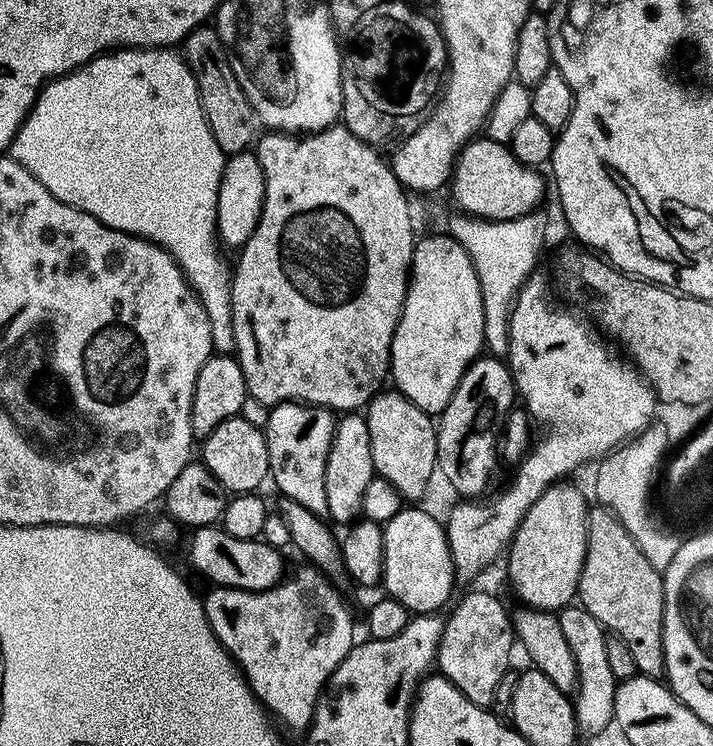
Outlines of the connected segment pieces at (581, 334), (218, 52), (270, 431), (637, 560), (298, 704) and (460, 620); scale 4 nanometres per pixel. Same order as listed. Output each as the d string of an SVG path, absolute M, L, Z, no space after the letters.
M538 274L530 275L515 297L515 303L512 306L511 316L509 318L509 348L506 363L508 369L512 371L512 383L516 386L519 399L521 401L524 399L525 405L523 404L523 407L535 423L537 420L537 422L544 427L544 437L542 437L537 444L535 441L535 443L529 447L523 459L515 465L515 468L517 467L516 473L513 474L512 481L509 482L508 488L502 489L493 500L485 499L483 502L457 503L447 515L446 531L448 533L448 546L450 548L450 554L452 555L452 564L456 567L457 577L459 577L461 581L474 579L483 568L490 567L499 556L501 559L502 553L507 549L508 545L512 543L512 535L515 534L516 527L522 522L526 510L530 510L530 506L534 502L538 502L538 498L542 496L544 491L547 490L551 484L571 477L568 475L570 475L575 468L582 467L587 460L593 460L593 462L599 461L601 458L607 456L609 452L619 448L621 444L639 436L645 428L653 423L652 415L655 414L656 407L658 407L656 393L649 388L648 381L636 371L635 367L633 367L627 359L621 358L619 355L616 357L612 354L611 350L607 348L609 345L602 339L601 333L597 331L587 319L585 320L586 321L579 320L574 313L567 312L564 308L555 308L555 306L548 301L548 288L544 285L543 278L538 276Z
M201 26L188 35L186 47L188 47L186 59L192 67L192 73L196 75L202 110L214 134L214 142L218 142L218 146L226 154L245 151L257 139L258 121L255 110L250 106L234 74L232 57L224 46L224 39L220 37L215 27Z
M288 400L284 404L274 404L268 408L268 420L262 429L268 451L271 483L276 483L281 497L301 503L321 518L328 516L324 471L336 433L337 419L337 413L331 408L318 408L315 404Z
M603 506L593 507L588 513L588 541L578 604L594 614L597 622L613 637L619 637L626 644L639 675L657 678L665 675L664 577L661 569L650 566L626 526Z
M305 567L261 592L216 586L211 589L213 592L209 596L203 597L204 619L210 622L212 634L218 638L220 645L240 665L248 689L273 717L280 716L286 727L300 730L307 729L312 723L316 701L354 643L352 612L347 602L340 597L341 589L316 567Z
M468 592L458 600L455 601L456 609L447 613L444 621L435 663L439 675L458 686L470 702L488 706L492 703L498 682L510 668L508 659L512 656L512 644L514 648L512 617L509 609L504 609L503 602L488 592Z

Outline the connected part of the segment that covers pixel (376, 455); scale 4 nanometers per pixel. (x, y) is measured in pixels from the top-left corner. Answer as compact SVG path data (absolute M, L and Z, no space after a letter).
M381 390L368 401L363 413L366 426L370 430L370 458L374 458L374 473L379 479L390 482L398 490L401 501L419 501L426 490L427 480L436 471L436 424L429 413L424 412L414 402L410 402L398 390Z

